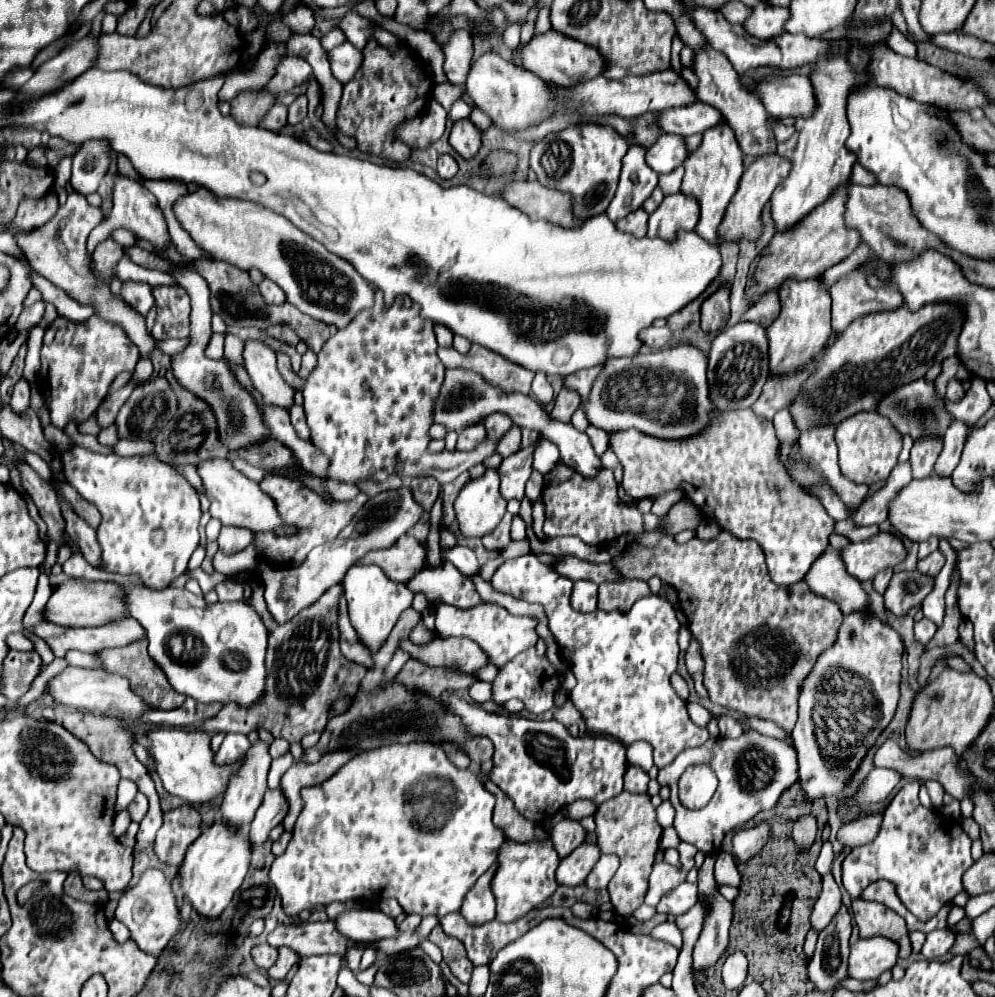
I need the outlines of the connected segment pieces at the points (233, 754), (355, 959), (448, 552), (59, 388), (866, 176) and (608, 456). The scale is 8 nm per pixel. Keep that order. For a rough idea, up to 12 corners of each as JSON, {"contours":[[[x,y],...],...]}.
{"contours":[[[228,733],[216,753],[232,763],[250,749],[248,735]],[[350,943],[346,953],[346,967],[358,971],[364,953],[362,943]],[[442,547],[440,553],[464,575],[480,571],[470,547]],[[56,317],[38,383],[52,425],[84,423],[138,347],[104,319]],[[860,163],[854,165],[850,181],[856,185],[876,183],[874,175]],[[614,451],[600,455],[604,467],[614,471],[616,481],[622,481],[622,467]]]}

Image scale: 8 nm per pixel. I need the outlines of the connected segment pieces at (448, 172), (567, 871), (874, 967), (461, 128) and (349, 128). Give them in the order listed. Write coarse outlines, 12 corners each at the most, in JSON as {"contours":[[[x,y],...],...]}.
{"contours":[[[452,155],[438,157],[438,175],[452,179],[458,173],[458,163]],[[582,843],[560,861],[556,881],[584,883],[600,847]],[[886,937],[850,947],[850,977],[878,979],[898,959]],[[454,121],[450,145],[464,159],[480,149],[480,129]],[[370,39],[344,85],[338,129],[358,149],[410,159],[394,137],[420,115],[432,77]]]}

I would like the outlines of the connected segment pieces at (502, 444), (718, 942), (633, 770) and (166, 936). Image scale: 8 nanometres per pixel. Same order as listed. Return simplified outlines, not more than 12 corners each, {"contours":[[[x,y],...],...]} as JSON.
{"contours":[[[520,427],[510,431],[496,443],[496,453],[508,457],[520,449]],[[712,897],[712,915],[694,947],[694,969],[724,957],[730,943],[732,903]],[[630,765],[624,789],[648,793],[650,777],[642,767]],[[146,871],[118,901],[140,949],[160,955],[180,927],[162,871]]]}

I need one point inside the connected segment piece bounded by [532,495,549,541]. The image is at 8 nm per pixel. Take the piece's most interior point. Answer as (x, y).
(538, 508)

